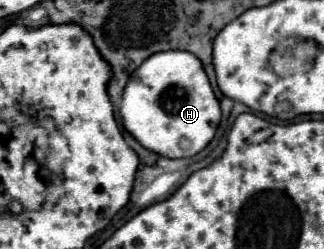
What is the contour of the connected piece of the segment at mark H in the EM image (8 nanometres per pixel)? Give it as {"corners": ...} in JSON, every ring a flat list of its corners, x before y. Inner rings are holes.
{"corners":[[162,51,160,55,148,57,136,69,136,75,132,75,132,79,128,81,128,87,124,89,124,95,122,95,120,117,122,117,124,129,132,133,142,147,162,157,192,157,200,153,216,135,216,129,220,123,220,103,196,55,188,51]]}

